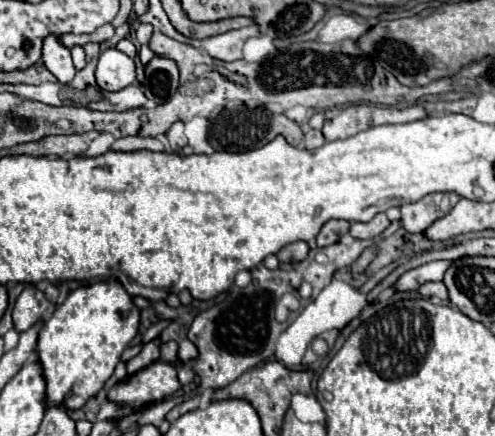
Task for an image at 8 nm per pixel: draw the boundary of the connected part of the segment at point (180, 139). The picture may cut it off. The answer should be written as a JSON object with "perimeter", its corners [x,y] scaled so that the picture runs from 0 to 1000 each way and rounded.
{"perimeter":[[[356,278],[335,310],[339,310],[339,323],[343,323],[347,346],[360,346],[364,337],[372,337],[380,328],[380,319],[372,310],[372,282],[368,278]]]}

